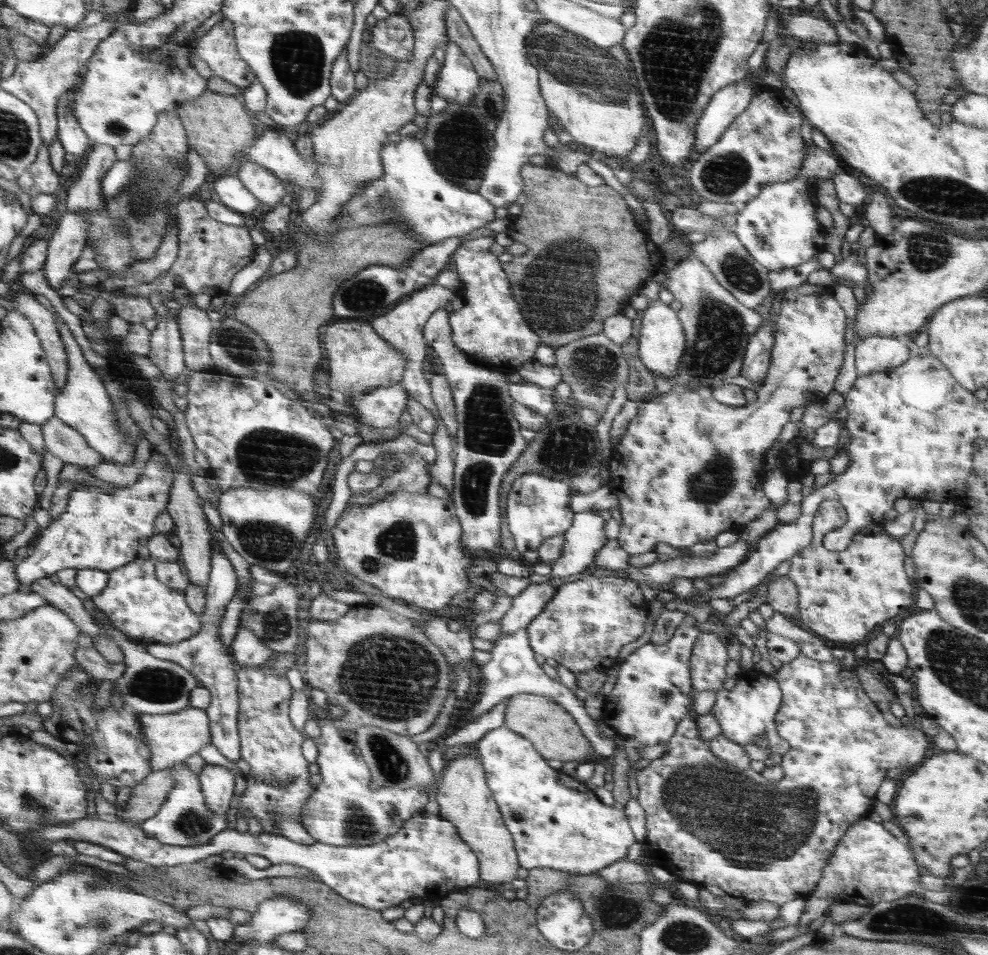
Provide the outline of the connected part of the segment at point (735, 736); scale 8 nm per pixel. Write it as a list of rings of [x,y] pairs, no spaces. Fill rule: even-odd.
[[[754,672],[754,675],[752,674],[746,679],[738,679],[733,688],[720,688],[709,714],[718,720],[718,725],[722,729],[721,734],[726,739],[742,746],[751,760],[764,762],[770,758],[770,754],[784,755],[788,750],[791,750],[791,746],[786,739],[778,734],[778,727],[775,722],[776,715],[779,714],[783,704],[783,691],[778,680],[774,676],[764,673],[759,676],[758,672]],[[760,736],[766,736],[768,751],[764,751],[756,745],[756,740]]]

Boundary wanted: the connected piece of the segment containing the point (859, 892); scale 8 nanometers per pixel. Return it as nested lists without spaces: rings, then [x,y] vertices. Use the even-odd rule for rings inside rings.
[[[870,819],[859,820],[836,845],[836,852],[828,860],[828,866],[823,868],[823,876],[810,896],[833,896],[836,898],[834,903],[852,902],[869,908],[880,902],[892,902],[910,896],[922,889],[922,883],[919,868],[914,862],[914,852],[908,847],[904,841],[886,831],[882,823]]]

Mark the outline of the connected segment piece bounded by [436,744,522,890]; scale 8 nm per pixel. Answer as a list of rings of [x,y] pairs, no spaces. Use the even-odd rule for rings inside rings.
[[[472,744],[474,754],[466,754],[460,758],[450,760],[442,771],[442,780],[438,784],[436,802],[440,805],[439,815],[451,822],[456,828],[461,839],[471,848],[479,866],[479,877],[487,883],[488,888],[496,890],[498,886],[508,886],[508,882],[516,882],[520,878],[519,854],[516,851],[515,841],[511,831],[507,829],[499,806],[492,798],[491,790],[488,790],[487,775],[485,774],[483,762],[480,760],[480,752],[477,744]]]

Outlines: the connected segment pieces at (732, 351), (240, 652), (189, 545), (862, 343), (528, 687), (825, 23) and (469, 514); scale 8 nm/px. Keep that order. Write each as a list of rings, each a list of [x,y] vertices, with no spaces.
[[[694,253],[665,274],[666,282],[662,287],[670,291],[673,298],[682,305],[678,316],[686,330],[686,349],[676,369],[676,377],[662,377],[664,382],[668,382],[669,390],[701,392],[724,385],[726,378],[739,376],[749,339],[759,330],[760,316],[722,288],[712,276],[712,271]]]
[[[238,627],[231,644],[231,655],[241,667],[258,668],[267,666],[275,654],[248,627]]]
[[[173,471],[173,488],[169,496],[167,513],[172,517],[175,529],[172,538],[179,549],[180,560],[187,567],[191,584],[207,588],[211,574],[212,536],[208,532],[209,521],[203,511],[203,500],[192,489],[191,481],[184,471]]]
[[[872,335],[857,342],[855,368],[858,377],[886,372],[910,358],[908,344],[892,335]]]
[[[526,628],[517,630],[508,636],[502,636],[497,640],[496,645],[490,651],[491,658],[486,664],[481,665],[481,677],[478,680],[477,686],[473,686],[473,694],[477,698],[475,703],[468,710],[465,719],[468,723],[476,721],[482,714],[488,711],[504,698],[509,698],[516,693],[536,693],[537,695],[544,695],[559,702],[568,714],[572,714],[582,728],[584,735],[592,744],[594,752],[601,757],[614,757],[616,755],[616,744],[610,742],[595,723],[596,721],[590,718],[584,709],[584,702],[577,699],[574,690],[562,684],[559,680],[554,680],[546,675],[542,670],[541,664],[535,659],[535,652],[530,646]]]
[[[810,14],[794,15],[788,18],[786,25],[780,24],[782,33],[790,34],[796,41],[838,44],[839,36],[834,31],[834,24],[828,20],[820,19]]]
[[[445,308],[432,315],[423,335],[440,358],[443,376],[449,382],[457,410],[458,430],[453,439],[456,456],[453,457],[455,467],[451,499],[462,524],[462,543],[465,548],[483,548],[495,556],[501,549],[500,524],[504,521],[499,499],[503,476],[528,445],[520,432],[520,423],[511,411],[515,400],[508,395],[510,382],[502,373],[470,359],[453,343],[449,313]]]

